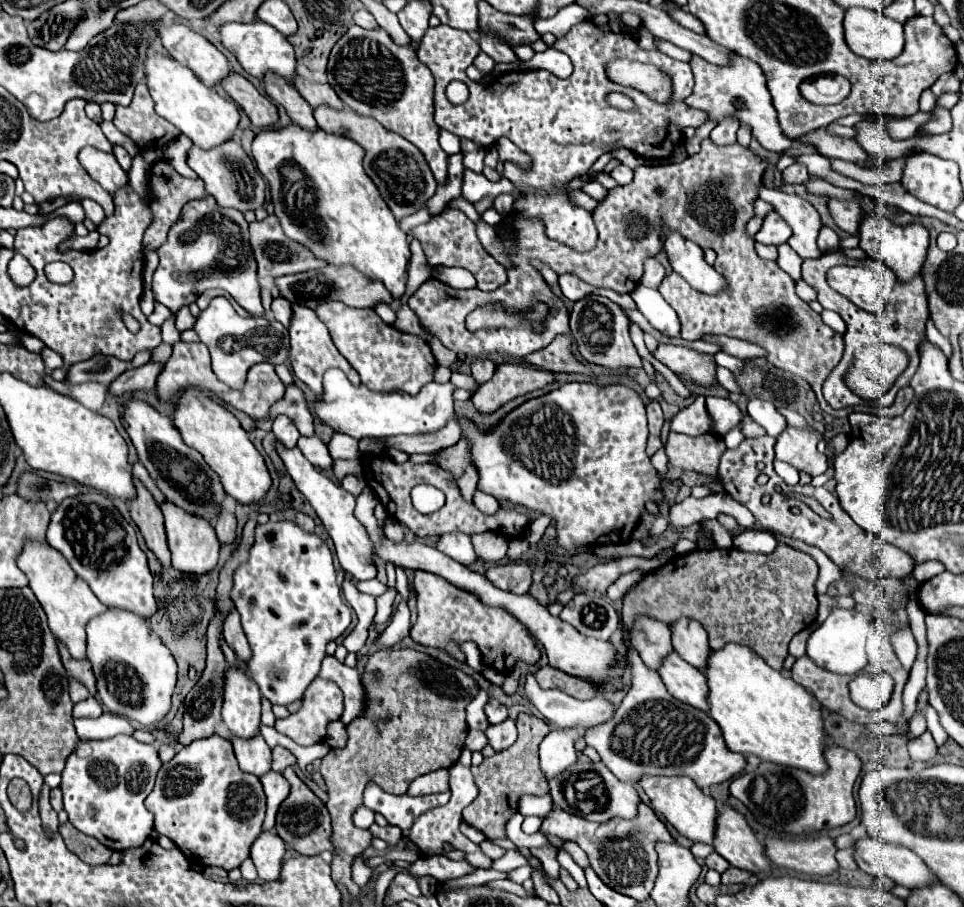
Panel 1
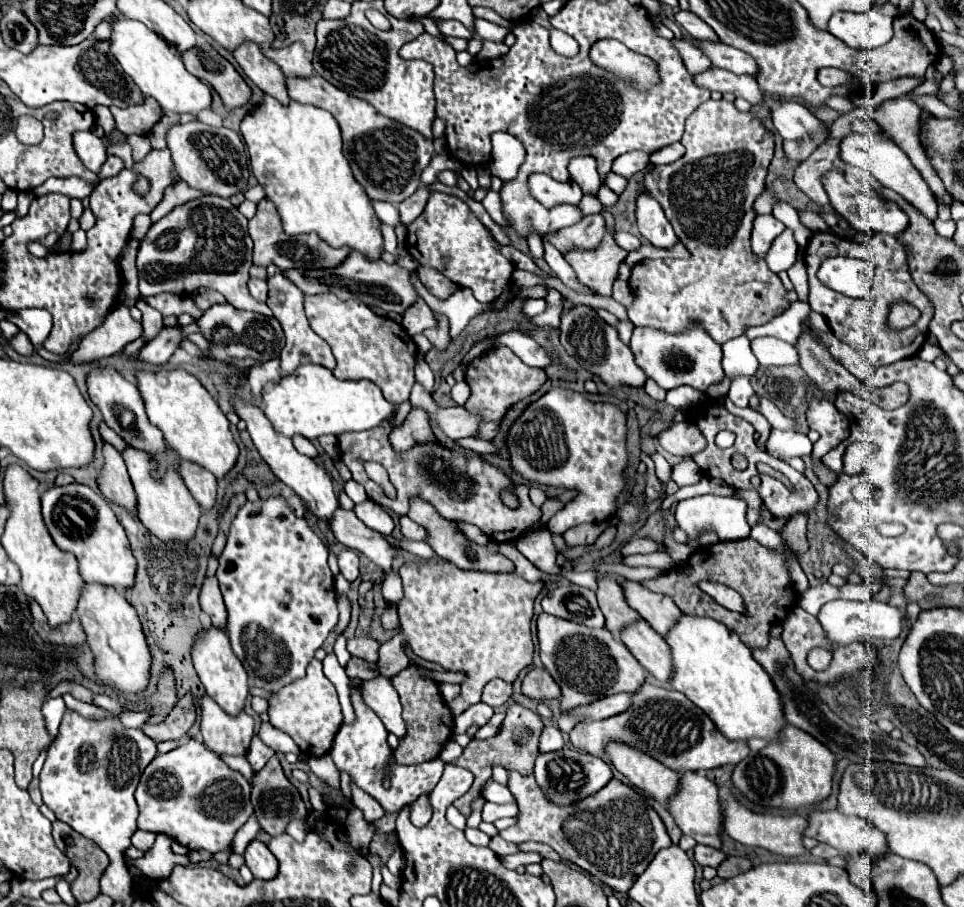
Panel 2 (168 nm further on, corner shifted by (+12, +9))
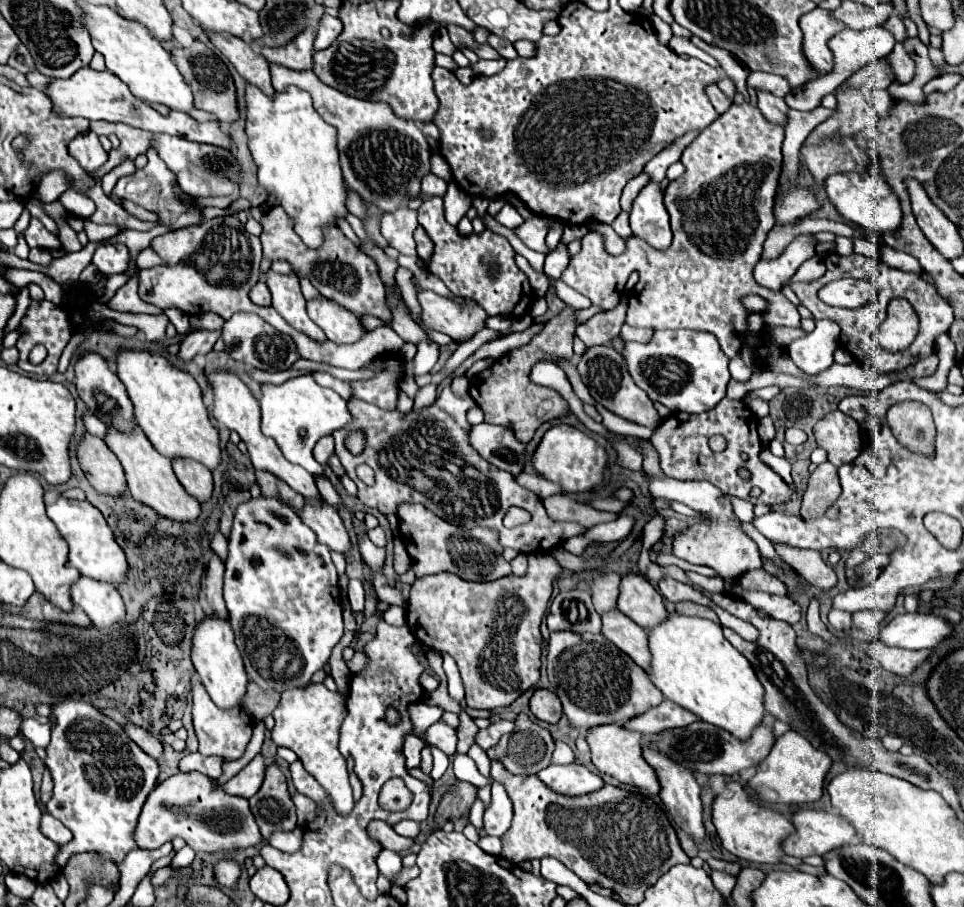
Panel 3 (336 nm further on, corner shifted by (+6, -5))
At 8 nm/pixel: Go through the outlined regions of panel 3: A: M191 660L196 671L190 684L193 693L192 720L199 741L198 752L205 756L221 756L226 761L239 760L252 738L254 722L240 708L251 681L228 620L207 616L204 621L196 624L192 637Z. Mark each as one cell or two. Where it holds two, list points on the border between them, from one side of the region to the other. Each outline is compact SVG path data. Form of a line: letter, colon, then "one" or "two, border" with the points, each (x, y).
A: two, border (195, 673), (206, 689), (208, 696), (219, 707), (225, 710), (239, 708)

